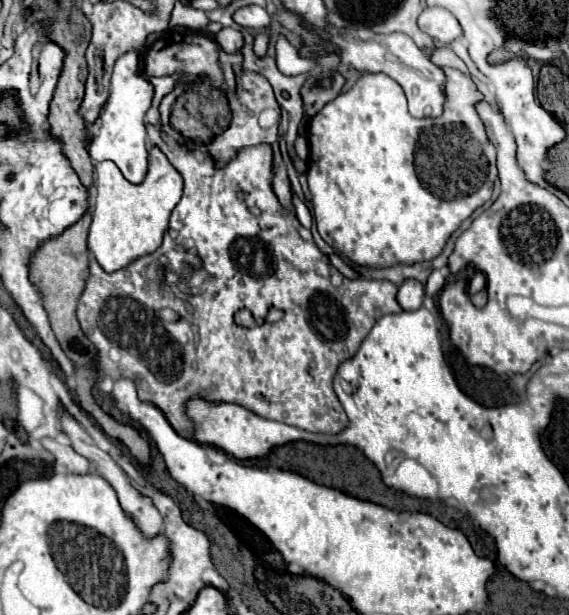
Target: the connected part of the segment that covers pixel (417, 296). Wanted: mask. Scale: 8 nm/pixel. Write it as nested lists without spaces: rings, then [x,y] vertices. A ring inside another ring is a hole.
[[[406,279],[398,289],[398,303],[404,311],[414,311],[422,307],[424,299],[424,285],[416,279]]]

